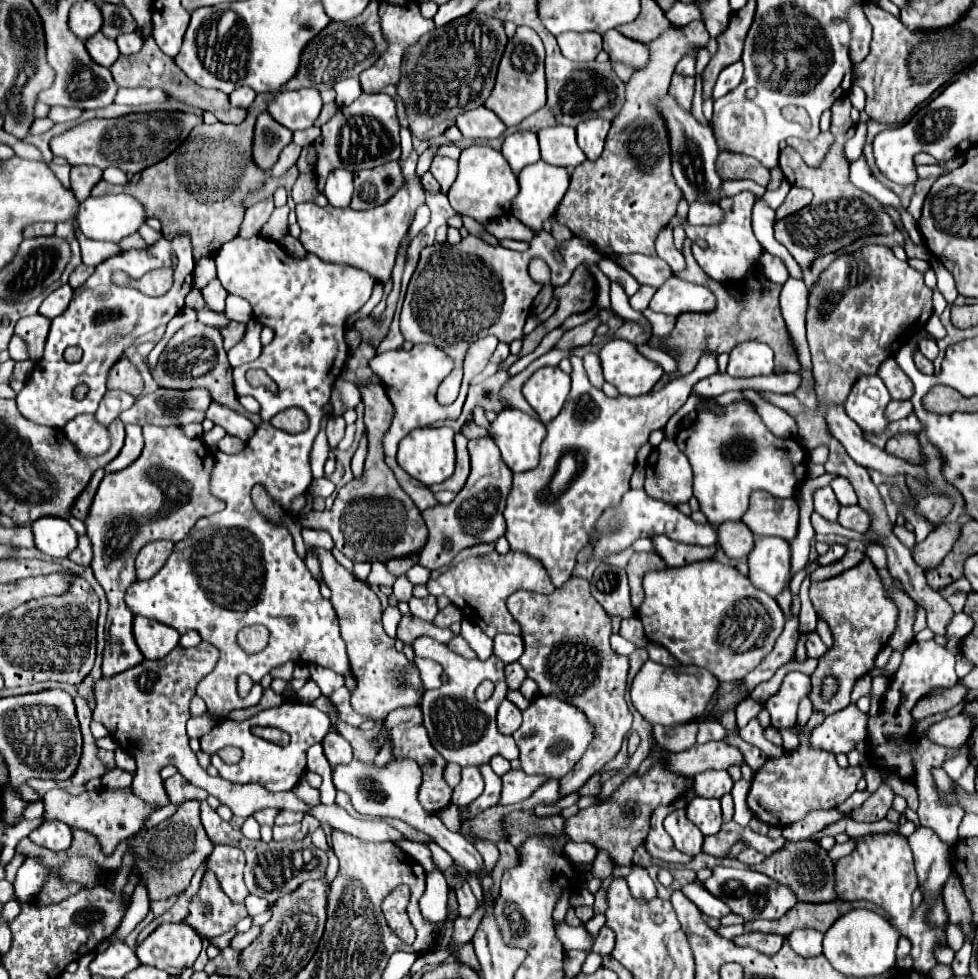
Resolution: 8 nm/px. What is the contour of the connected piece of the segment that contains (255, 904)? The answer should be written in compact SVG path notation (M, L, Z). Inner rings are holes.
M248 895L244 903L250 916L261 914L269 908L269 903L264 898L254 895Z

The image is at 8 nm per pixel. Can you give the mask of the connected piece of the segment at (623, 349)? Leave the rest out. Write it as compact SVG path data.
M622 339L608 341L598 357L604 369L604 379L612 383L620 395L628 397L648 393L664 373L660 365L642 357L632 343Z

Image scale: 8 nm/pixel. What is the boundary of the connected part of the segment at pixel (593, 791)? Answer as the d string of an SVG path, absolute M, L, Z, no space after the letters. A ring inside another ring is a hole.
M596 773L596 775L592 775L588 781L586 781L586 785L578 791L580 795L600 795L600 791L602 791L602 783L600 783L600 775Z

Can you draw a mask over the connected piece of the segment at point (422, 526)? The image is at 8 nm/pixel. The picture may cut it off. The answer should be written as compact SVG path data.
M368 385L368 387L360 387L360 393L366 405L364 423L368 429L368 455L366 455L364 471L358 479L352 479L348 485L344 485L338 491L332 509L304 513L300 515L300 525L328 531L334 539L334 547L352 561L388 563L392 559L418 555L428 541L428 529L426 523L422 521L420 511L416 509L412 499L400 489L394 473L384 463L382 439L390 429L394 417L394 407L390 405L384 387Z

